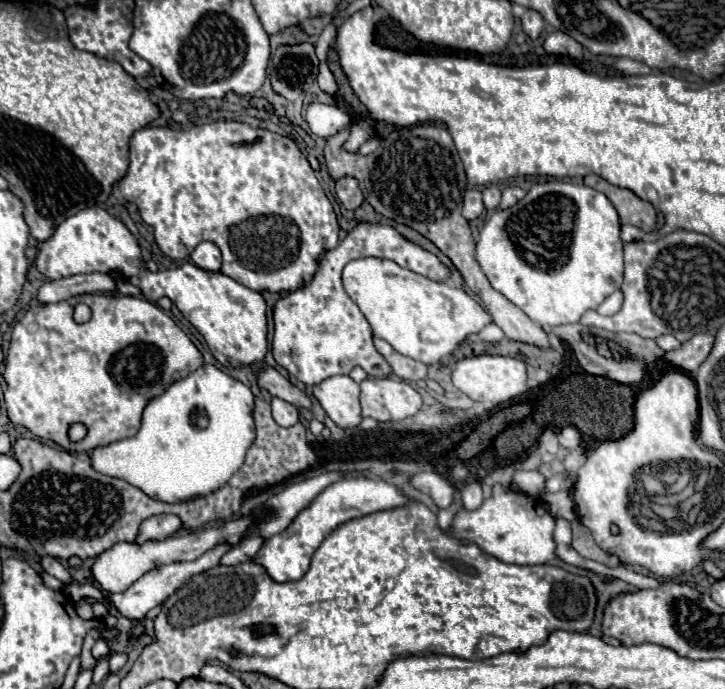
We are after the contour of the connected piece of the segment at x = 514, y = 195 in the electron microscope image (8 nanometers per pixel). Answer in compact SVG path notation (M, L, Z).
M508 187L508 189L504 189L500 207L502 207L502 209L508 209L508 207L512 207L514 203L518 203L524 195L526 195L526 191L520 189L520 187Z

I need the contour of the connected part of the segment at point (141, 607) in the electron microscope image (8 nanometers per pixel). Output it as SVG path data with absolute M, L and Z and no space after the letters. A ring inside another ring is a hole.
M224 545L224 547L214 547L212 551L204 553L200 559L196 561L190 561L190 563L170 563L170 565L160 565L160 567L154 567L152 571L148 571L146 575L142 575L138 581L134 581L126 591L122 593L104 593L104 599L126 619L142 619L150 609L158 607L168 595L172 595L172 591L176 591L176 587L180 587L180 583L184 583L186 579L190 579L192 575L196 573L202 573L210 567L216 567L220 557L228 551L230 547Z

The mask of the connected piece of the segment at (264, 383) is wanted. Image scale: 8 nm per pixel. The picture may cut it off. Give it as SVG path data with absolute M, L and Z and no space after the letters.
M264 369L260 371L258 377L258 385L264 387L272 397L280 397L288 403L292 403L298 409L312 409L312 401L310 395L306 395L304 391L300 391L296 385L292 385L286 377L282 377L276 369Z

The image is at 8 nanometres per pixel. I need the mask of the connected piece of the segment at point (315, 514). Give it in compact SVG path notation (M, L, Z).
M344 477L344 479L328 485L306 509L302 509L286 531L266 539L264 547L256 553L254 559L262 567L266 567L268 575L274 581L278 581L278 583L296 581L296 579L300 579L308 571L312 553L318 549L318 545L336 527L340 527L346 521L358 519L358 517L366 517L366 515L372 515L372 513L378 513L378 511L402 507L408 501L410 501L410 497L404 491L400 491L396 485L390 485L390 483L382 481L382 479Z

